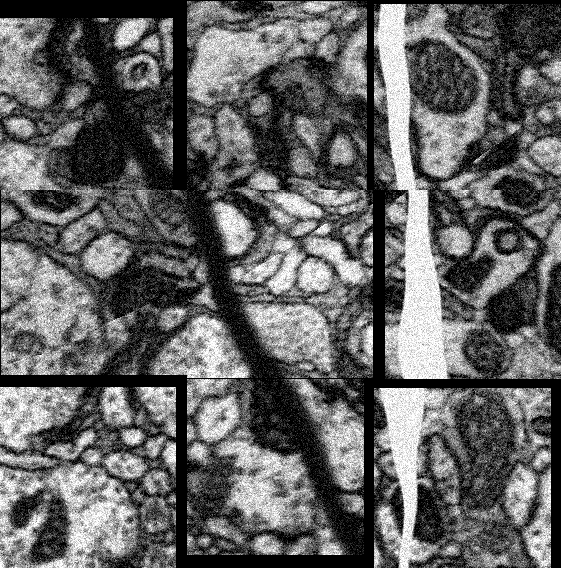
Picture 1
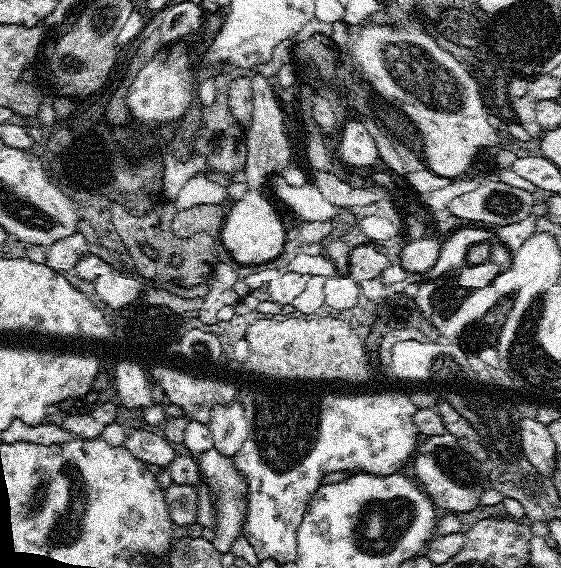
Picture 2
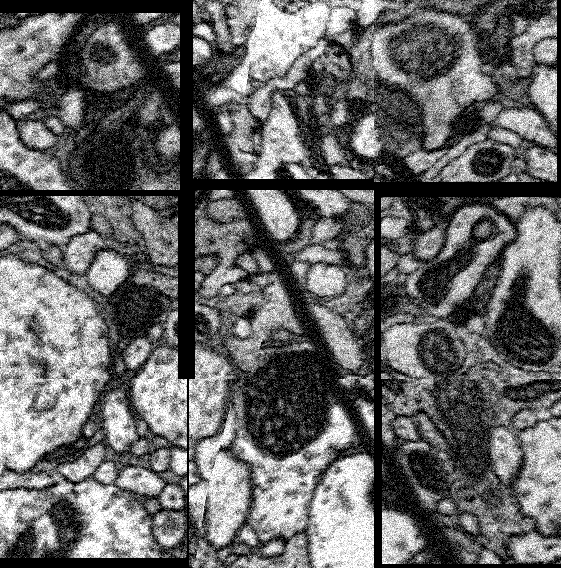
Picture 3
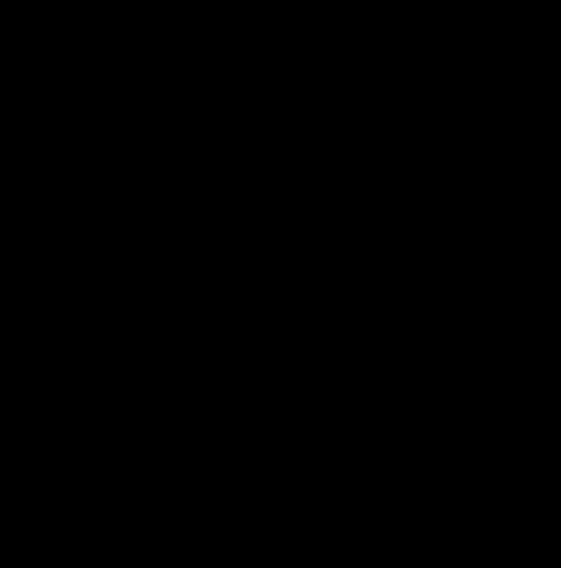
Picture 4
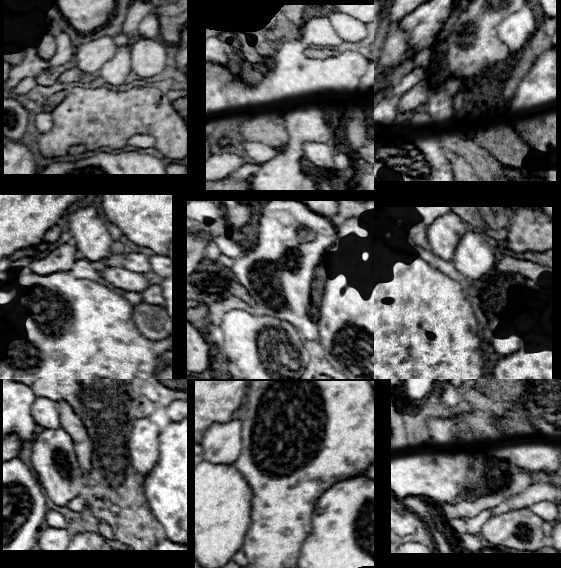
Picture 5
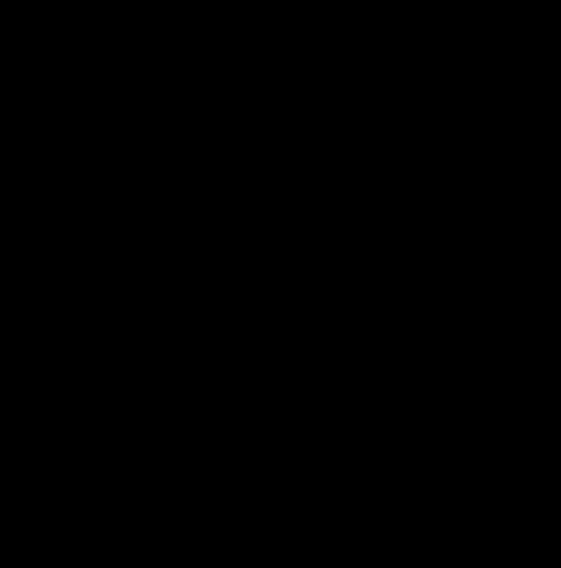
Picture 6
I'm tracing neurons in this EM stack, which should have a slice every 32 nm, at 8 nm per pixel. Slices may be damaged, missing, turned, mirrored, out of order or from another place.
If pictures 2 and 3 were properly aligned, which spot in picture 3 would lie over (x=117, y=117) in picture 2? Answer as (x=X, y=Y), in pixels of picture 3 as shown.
(x=150, y=120)

